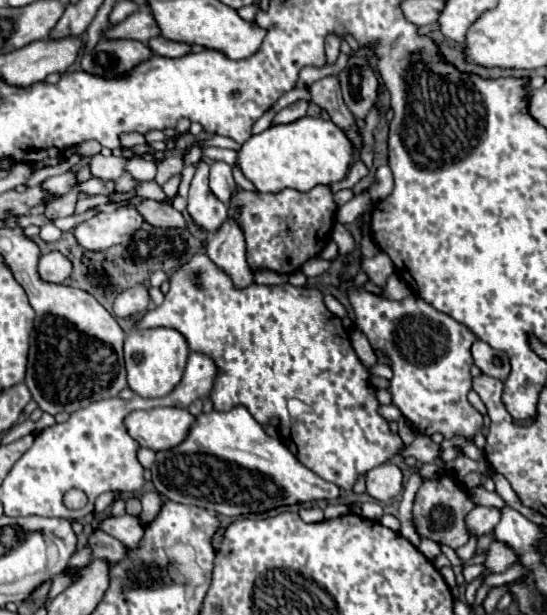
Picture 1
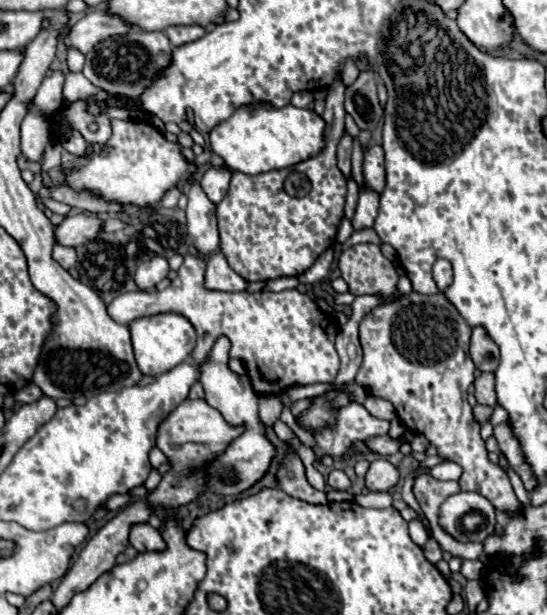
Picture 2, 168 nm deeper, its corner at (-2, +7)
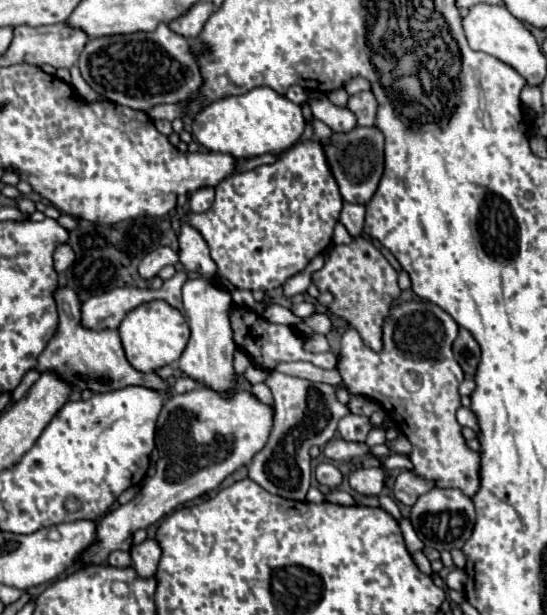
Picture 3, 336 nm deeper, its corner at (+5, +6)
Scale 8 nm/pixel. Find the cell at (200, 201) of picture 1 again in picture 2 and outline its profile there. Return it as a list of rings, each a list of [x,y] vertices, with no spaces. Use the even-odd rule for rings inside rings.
[[[192,181],[188,187],[188,235],[194,241],[196,249],[202,255],[212,255],[220,247],[218,223],[216,223],[216,205],[204,195],[198,181]]]

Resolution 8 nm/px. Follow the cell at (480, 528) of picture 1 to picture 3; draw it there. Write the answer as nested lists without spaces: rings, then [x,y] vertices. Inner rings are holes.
[[[433,488],[427,494],[419,496],[417,502],[411,506],[409,520],[425,546],[435,548],[439,552],[453,550],[453,548],[461,548],[469,540],[475,524],[475,508],[471,498],[465,496],[461,490]]]

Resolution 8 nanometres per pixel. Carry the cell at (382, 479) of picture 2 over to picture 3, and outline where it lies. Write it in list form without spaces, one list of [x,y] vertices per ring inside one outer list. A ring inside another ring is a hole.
[[[359,468],[351,472],[349,486],[363,496],[377,496],[383,490],[383,470],[381,468]]]

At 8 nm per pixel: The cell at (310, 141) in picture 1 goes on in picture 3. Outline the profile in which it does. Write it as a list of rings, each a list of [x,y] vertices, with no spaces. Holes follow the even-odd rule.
[[[259,86],[241,96],[225,96],[203,106],[199,114],[193,116],[191,132],[201,146],[213,152],[233,154],[235,158],[253,158],[267,152],[279,154],[291,148],[303,134],[303,128],[305,120],[297,104],[269,86]]]

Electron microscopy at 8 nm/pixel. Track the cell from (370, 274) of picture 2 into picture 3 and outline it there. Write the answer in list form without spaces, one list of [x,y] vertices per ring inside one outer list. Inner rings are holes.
[[[357,236],[351,244],[335,246],[323,268],[313,272],[311,280],[319,288],[319,292],[329,290],[333,294],[333,302],[327,306],[329,312],[355,328],[371,350],[381,352],[383,320],[387,318],[393,300],[401,296],[401,288],[397,284],[397,270],[389,264],[389,260],[369,240]]]

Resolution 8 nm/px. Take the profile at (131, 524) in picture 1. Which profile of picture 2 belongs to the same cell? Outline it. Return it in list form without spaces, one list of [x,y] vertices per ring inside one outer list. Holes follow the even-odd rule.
[[[136,523],[136,527],[132,527],[130,531],[130,545],[136,551],[156,551],[156,549],[164,549],[164,541],[160,537],[160,533],[148,525],[148,523]]]

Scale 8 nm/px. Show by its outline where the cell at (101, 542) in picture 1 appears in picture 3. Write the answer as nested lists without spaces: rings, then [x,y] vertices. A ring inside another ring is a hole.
[[[111,552],[107,562],[115,568],[127,568],[127,566],[131,566],[131,556],[127,552]]]

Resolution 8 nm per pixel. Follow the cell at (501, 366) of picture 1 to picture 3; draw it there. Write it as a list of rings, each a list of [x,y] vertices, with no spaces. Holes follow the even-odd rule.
[[[459,328],[457,340],[453,342],[453,356],[465,374],[471,374],[471,376],[475,374],[481,352],[479,352],[479,344],[475,342],[475,338],[471,336],[469,330]]]

